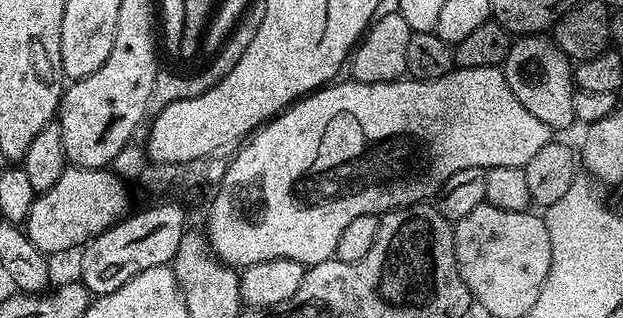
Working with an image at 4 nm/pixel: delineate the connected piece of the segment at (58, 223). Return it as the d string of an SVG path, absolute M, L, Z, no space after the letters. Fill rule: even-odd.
M68 165L61 172L61 180L57 180L53 188L42 191L29 208L25 223L27 238L48 256L71 250L74 246L82 247L128 213L127 190L123 186L126 186L124 179L114 169L90 170L84 166Z

